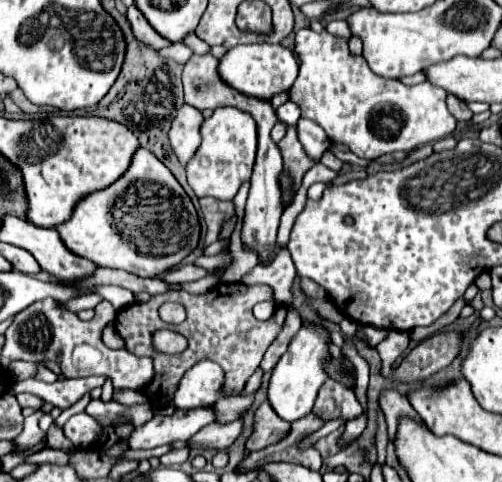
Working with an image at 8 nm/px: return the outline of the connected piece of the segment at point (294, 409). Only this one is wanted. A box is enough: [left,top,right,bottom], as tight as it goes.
[268,322,330,424]

